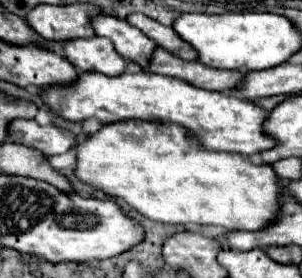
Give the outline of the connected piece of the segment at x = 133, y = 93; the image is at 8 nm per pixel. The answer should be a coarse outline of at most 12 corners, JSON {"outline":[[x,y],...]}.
{"outline":[[145,71],[39,95],[69,121],[177,123],[211,151],[275,147],[233,93]]}

